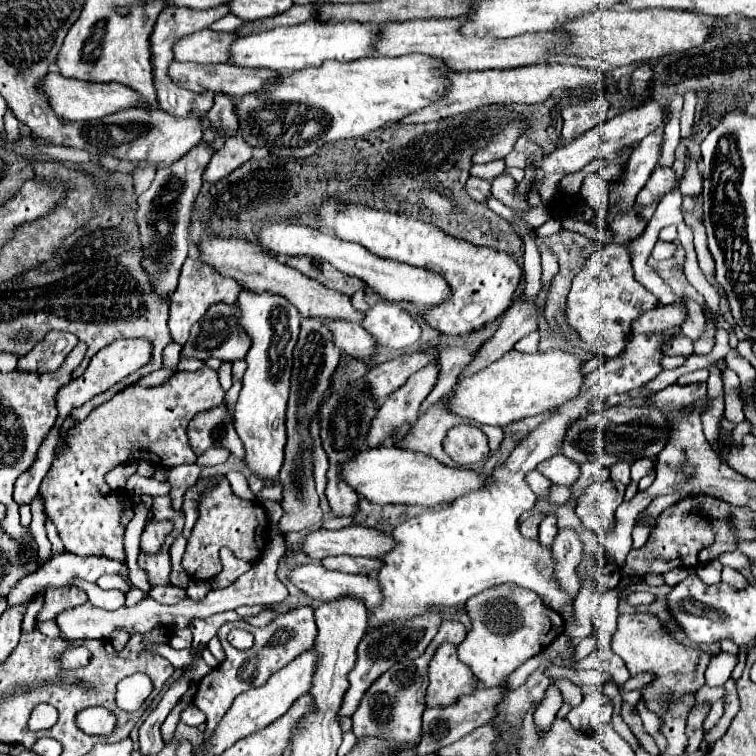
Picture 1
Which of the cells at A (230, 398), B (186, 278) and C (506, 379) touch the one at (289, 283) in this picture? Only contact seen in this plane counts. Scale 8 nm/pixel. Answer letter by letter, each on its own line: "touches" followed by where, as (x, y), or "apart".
A: apart
B: touches (221, 272)
C: apart

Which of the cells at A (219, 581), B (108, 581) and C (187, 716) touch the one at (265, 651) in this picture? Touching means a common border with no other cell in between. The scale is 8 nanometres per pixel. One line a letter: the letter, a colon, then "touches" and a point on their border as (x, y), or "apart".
A: apart
B: apart
C: touches (200, 710)

